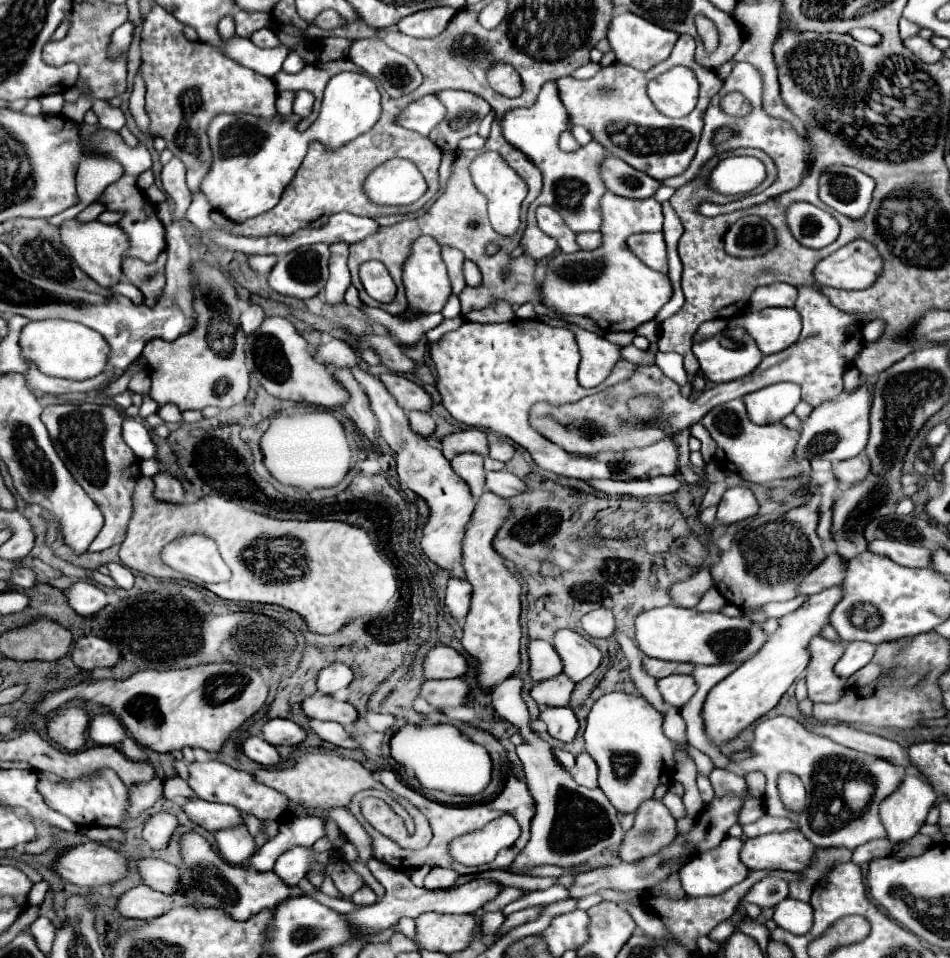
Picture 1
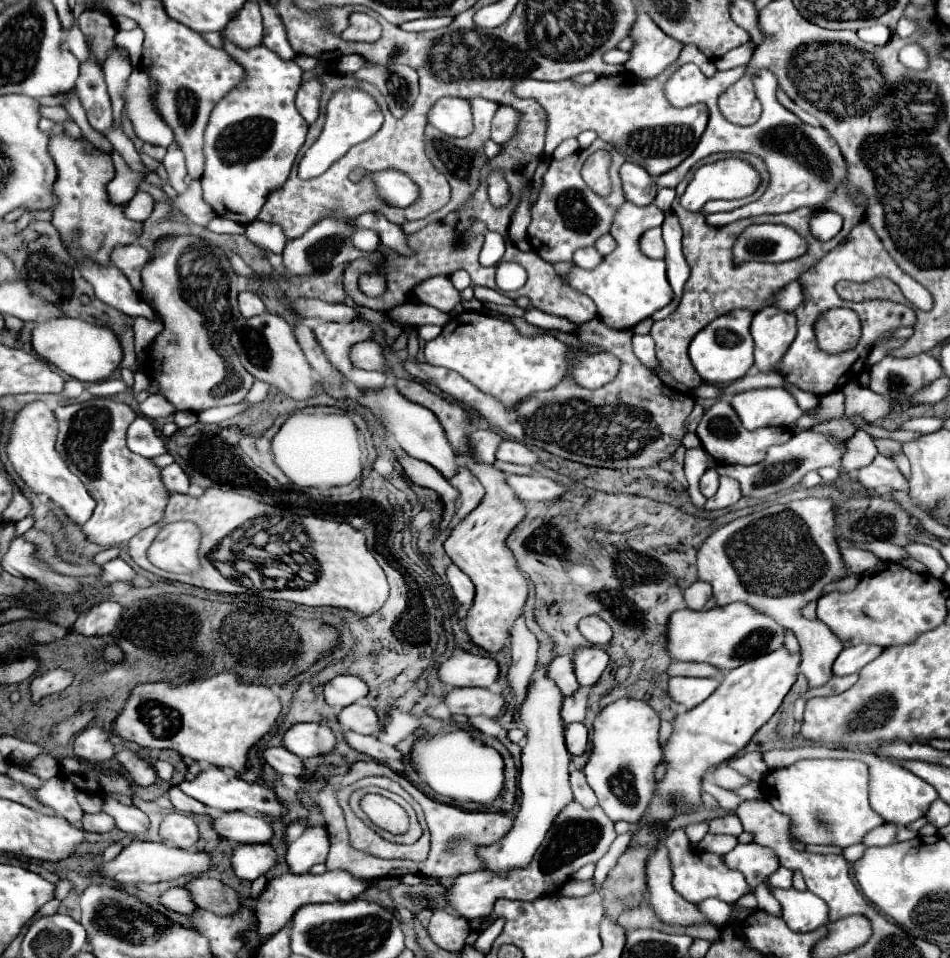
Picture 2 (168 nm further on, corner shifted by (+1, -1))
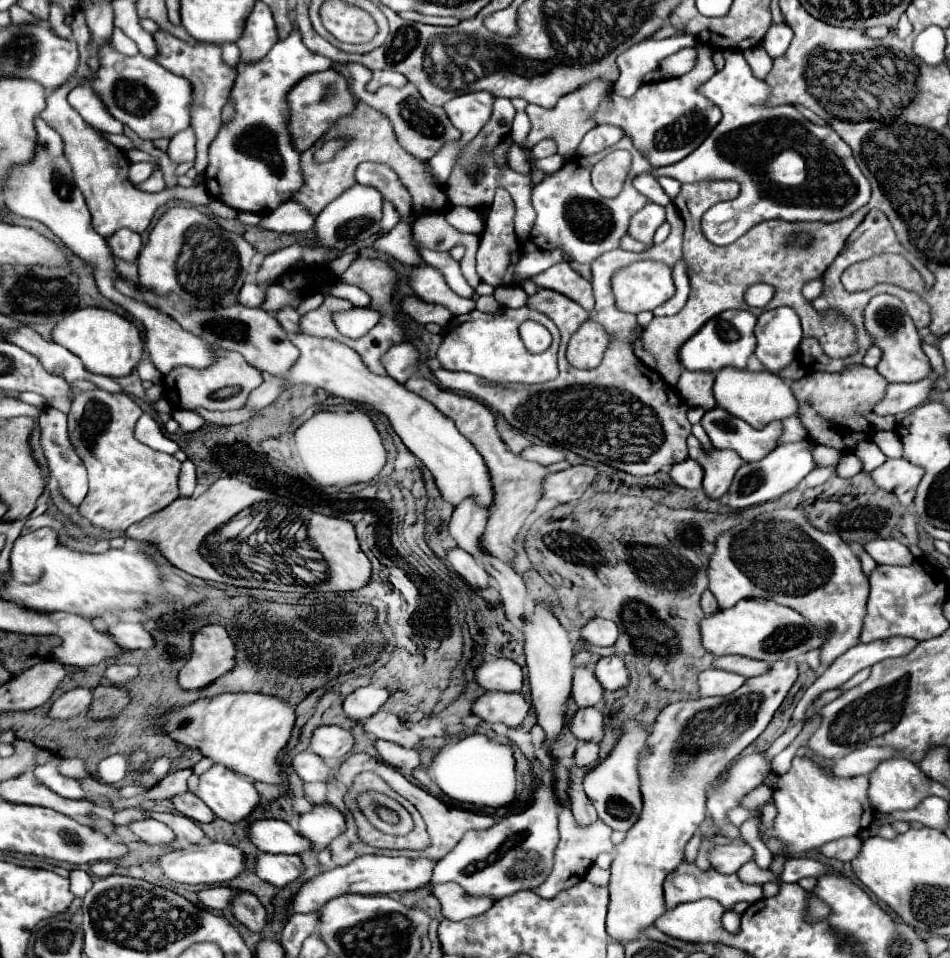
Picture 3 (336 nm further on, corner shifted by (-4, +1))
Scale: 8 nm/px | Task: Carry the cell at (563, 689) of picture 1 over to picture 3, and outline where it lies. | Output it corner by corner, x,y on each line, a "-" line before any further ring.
578,707
570,719
570,731
580,741
596,741
600,743
604,733
602,711
600,707

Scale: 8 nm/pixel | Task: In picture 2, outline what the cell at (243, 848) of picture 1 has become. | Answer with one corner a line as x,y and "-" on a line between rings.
241,845
233,851
231,863
237,877
255,881
275,867
277,853
271,845

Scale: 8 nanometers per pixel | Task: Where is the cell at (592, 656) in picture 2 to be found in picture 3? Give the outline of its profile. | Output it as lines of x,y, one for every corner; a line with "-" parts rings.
616,655
598,659
598,663
594,665
594,675
608,691
616,691
628,683
628,671
624,667
624,661

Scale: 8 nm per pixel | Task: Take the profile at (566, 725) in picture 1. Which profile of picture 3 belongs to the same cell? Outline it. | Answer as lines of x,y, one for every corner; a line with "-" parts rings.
580,743
576,753
574,753
574,761
578,767
590,767
594,761
598,759
598,745
596,743

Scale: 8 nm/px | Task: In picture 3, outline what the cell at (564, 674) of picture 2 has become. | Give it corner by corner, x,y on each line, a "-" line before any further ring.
576,667
574,669
574,679
572,679
572,699
576,701
578,707
584,705
596,705
602,701
604,689
600,687
598,679
594,673
586,667

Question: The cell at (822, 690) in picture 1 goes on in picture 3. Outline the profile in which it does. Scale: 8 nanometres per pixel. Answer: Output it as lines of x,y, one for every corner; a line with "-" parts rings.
800,507
762,513
718,535
716,549
708,561
708,579
720,609
728,609
740,599
764,597
804,615
804,619
818,627
820,635
828,635
820,645
822,665
830,665
858,643
866,613
868,577
840,535
816,531
804,519

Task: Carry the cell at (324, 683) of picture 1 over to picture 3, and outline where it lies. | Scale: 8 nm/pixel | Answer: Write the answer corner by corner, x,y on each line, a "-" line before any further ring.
380,685
358,687
344,699
344,711
354,721
364,721
374,715
388,699
388,691

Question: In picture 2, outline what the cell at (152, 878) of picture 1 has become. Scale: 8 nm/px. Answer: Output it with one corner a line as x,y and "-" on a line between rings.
195,877
195,879
191,879
187,889
191,891
197,907
209,909
217,915
233,915
243,907
237,891
227,887
227,897
225,897
225,885
217,879

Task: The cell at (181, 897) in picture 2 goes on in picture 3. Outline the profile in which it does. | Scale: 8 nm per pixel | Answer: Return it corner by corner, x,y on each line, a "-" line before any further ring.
208,887
208,889
198,891
198,901
204,907
216,907
214,911
220,911
230,905
230,899
234,895
236,895
236,891
228,889
228,887

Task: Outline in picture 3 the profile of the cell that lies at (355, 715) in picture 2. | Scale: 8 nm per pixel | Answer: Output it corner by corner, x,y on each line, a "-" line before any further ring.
380,709
376,715
368,717
364,721
364,729
368,735
376,737
376,739
384,739
384,741
394,741
398,745
404,747
416,747
418,737
412,733
406,733
402,729
402,721
398,719
398,715
388,713
384,709

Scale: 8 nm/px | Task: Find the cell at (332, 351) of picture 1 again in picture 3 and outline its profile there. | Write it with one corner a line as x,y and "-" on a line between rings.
410,343
392,345
382,355
382,365
392,379
396,379
398,383
404,383
408,381
408,377
416,375
418,371
418,351

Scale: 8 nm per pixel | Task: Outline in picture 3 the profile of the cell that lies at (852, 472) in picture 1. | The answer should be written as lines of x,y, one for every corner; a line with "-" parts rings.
886,459
870,475
878,487
896,493
900,503
904,507
910,507
916,487
924,475
924,469
908,463
906,459

